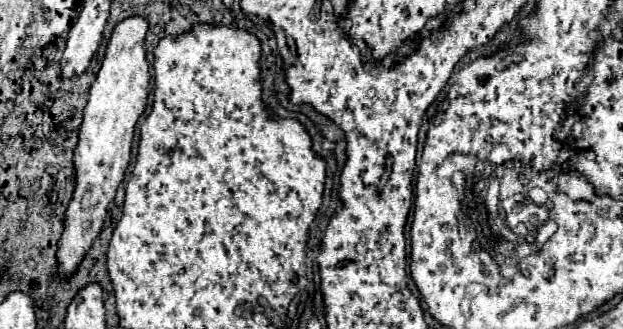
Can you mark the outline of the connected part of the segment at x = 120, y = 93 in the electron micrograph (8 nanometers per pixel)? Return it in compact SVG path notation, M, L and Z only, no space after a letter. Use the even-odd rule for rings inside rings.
M129 16L119 22L109 38L101 70L89 90L89 102L83 110L83 124L79 128L79 144L73 156L77 168L75 192L65 214L65 230L57 252L61 274L65 276L77 268L93 240L99 236L105 222L107 204L115 198L117 186L125 178L125 170L131 160L135 124L145 112L149 98L151 74L145 58L147 32L149 22L143 16ZM83 222L89 222L89 228L85 228Z

